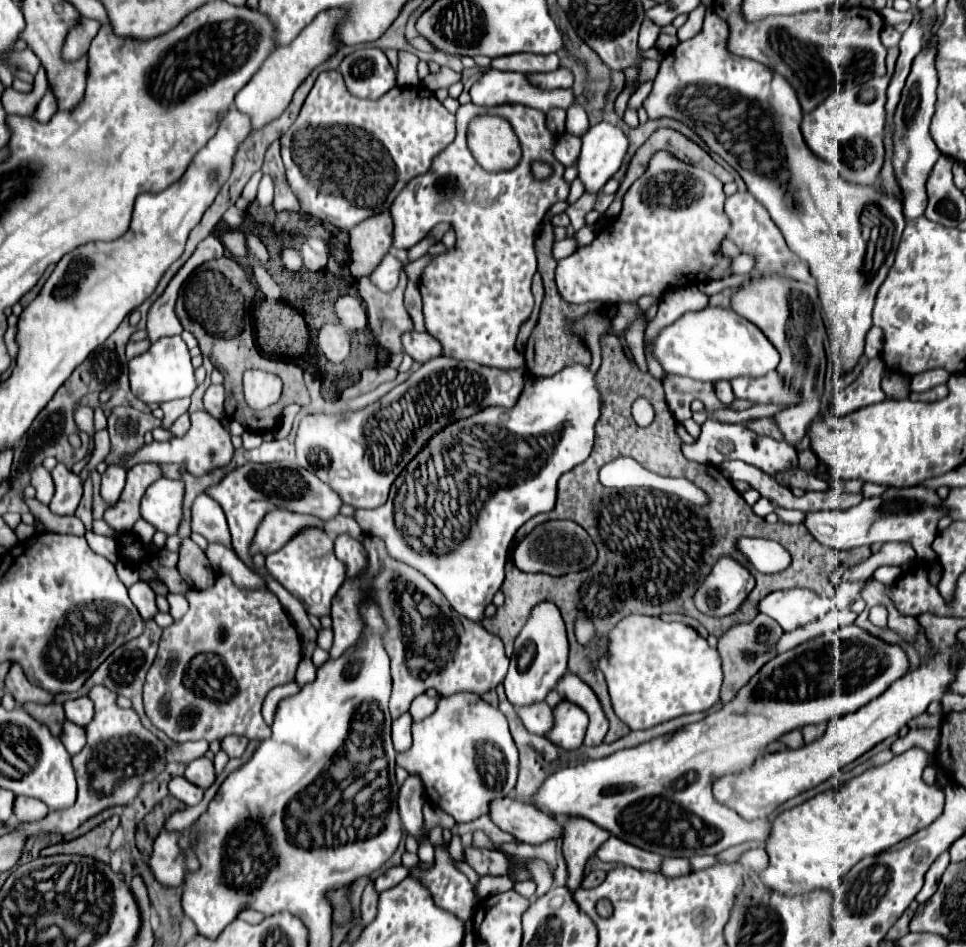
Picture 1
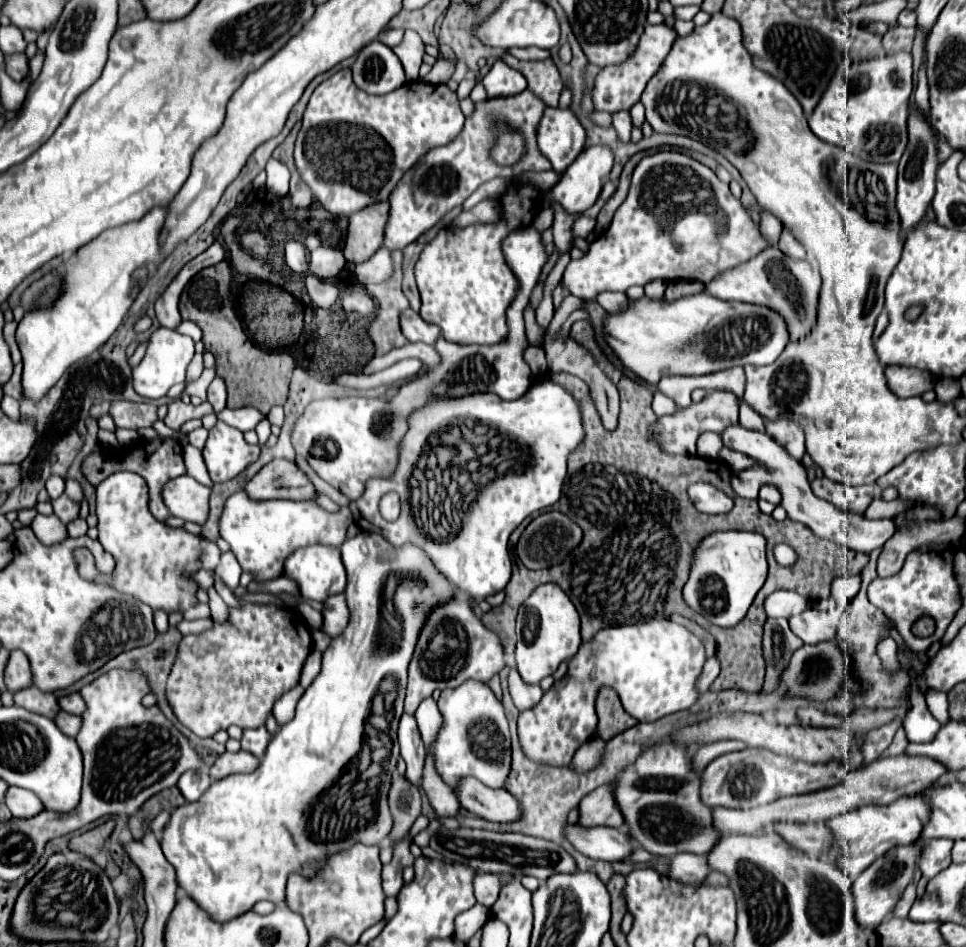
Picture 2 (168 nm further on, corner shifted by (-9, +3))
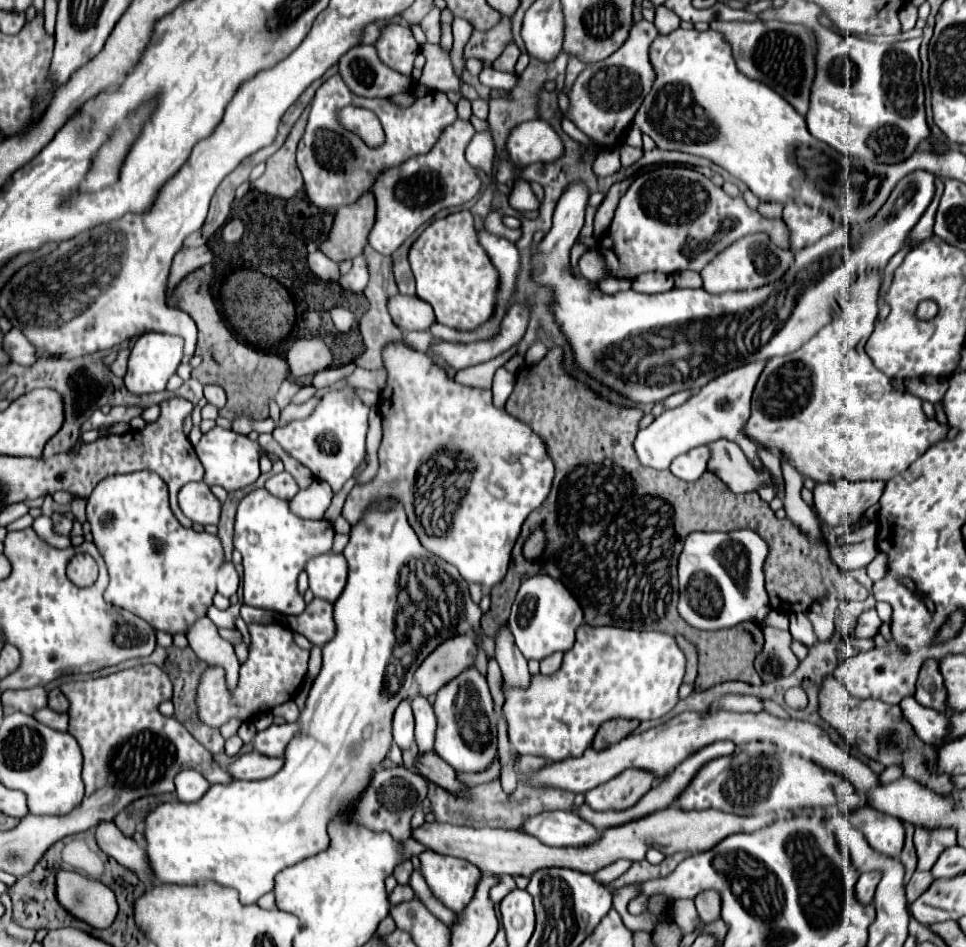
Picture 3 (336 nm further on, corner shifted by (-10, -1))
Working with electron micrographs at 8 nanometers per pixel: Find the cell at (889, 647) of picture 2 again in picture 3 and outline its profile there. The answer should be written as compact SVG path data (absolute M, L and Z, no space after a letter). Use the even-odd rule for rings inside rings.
M905 697L901 703L901 713L903 717L911 723L915 735L927 743L927 745L941 745L943 737L947 735L947 727L949 727L949 719L929 707L919 705L913 697Z

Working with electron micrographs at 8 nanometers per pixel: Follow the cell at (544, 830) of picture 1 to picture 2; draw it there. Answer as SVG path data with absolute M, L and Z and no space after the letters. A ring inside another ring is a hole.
M462 777L454 787L462 809L498 823L516 821L520 817L518 801L506 789L490 789L474 777Z

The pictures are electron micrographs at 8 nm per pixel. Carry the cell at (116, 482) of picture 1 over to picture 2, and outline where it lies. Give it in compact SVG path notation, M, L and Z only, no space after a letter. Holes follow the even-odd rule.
M118 471L106 477L96 487L96 517L98 541L116 561L110 575L96 577L98 583L132 595L134 599L150 605L154 611L162 609L166 613L182 613L198 603L198 583L192 575L202 567L200 555L204 537L156 521L148 509L148 485L140 475Z

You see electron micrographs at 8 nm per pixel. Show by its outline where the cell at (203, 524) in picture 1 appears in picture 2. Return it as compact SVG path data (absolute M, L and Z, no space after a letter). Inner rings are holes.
M238 491L224 505L224 513L220 517L220 537L228 541L242 571L252 573L254 581L264 583L284 573L286 559L298 547L314 543L340 547L352 521L354 519L350 517L348 507L340 507L336 513L328 513L312 501L254 501L252 497L248 497L246 491Z

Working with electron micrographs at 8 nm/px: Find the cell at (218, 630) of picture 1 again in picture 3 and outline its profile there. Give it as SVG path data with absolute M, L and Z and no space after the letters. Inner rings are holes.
M249 623L251 635L249 657L241 663L239 683L235 689L229 689L225 683L225 671L217 665L207 665L201 673L197 687L197 715L211 729L221 729L229 719L239 719L241 723L251 721L259 713L273 711L277 705L287 703L295 697L297 687L301 685L307 673L309 651L299 649L293 641L293 631L283 623Z

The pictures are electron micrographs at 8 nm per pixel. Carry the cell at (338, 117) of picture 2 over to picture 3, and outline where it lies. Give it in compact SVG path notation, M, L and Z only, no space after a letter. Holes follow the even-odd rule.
M339 75L329 77L315 93L309 123L303 139L297 147L297 165L305 181L305 193L313 205L319 209L339 209L351 205L371 191L379 175L387 169L399 167L415 155L429 153L441 137L441 131L447 125L453 125L457 119L455 105L441 91L429 91L425 97L419 97L413 105L401 107L389 99L367 99L351 93L345 81ZM343 107L363 107L373 111L385 131L385 143L381 147L369 147L357 133L345 129L339 121L337 111Z

